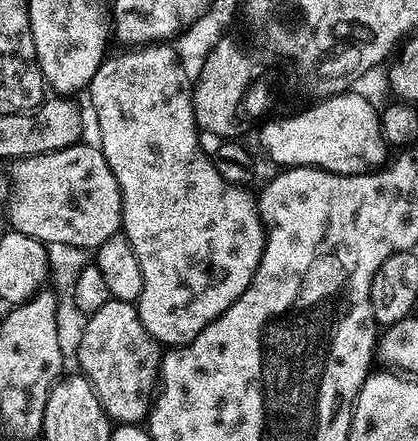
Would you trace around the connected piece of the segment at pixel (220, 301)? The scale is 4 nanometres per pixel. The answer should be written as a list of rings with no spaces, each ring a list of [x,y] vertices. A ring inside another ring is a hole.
[[[162,42],[151,43],[148,46],[138,47],[136,50],[122,52],[122,56],[110,55],[101,61],[95,78],[88,86],[87,95],[89,95],[90,102],[93,103],[94,110],[97,111],[97,132],[101,135],[99,147],[102,154],[107,158],[107,166],[111,166],[111,170],[119,182],[123,234],[131,242],[131,246],[139,258],[139,270],[143,274],[143,290],[141,291],[141,297],[135,302],[137,313],[145,329],[154,336],[158,344],[162,346],[180,346],[193,340],[211,321],[227,312],[229,307],[243,294],[243,290],[247,290],[247,286],[259,266],[261,255],[265,249],[267,228],[259,211],[258,197],[254,193],[252,196],[247,189],[241,188],[245,186],[240,183],[226,180],[225,175],[214,166],[207,152],[205,156],[204,150],[201,149],[200,138],[202,139],[202,137],[199,135],[199,129],[193,117],[191,81],[184,72],[184,66],[181,64],[175,48],[168,43]]]

